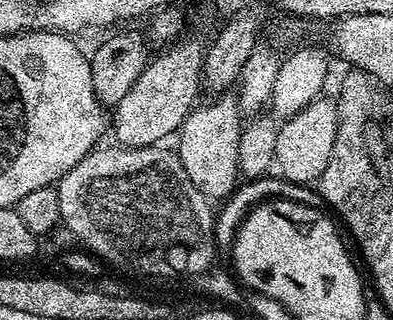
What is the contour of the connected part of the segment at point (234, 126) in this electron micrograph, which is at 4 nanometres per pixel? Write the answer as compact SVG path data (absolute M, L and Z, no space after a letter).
M221 93L210 103L202 102L193 108L193 112L181 123L181 130L176 136L175 150L183 169L187 169L187 177L205 194L206 199L216 201L216 199L225 199L237 187L239 180L239 137L243 126L243 114L238 107L237 100L232 94Z

